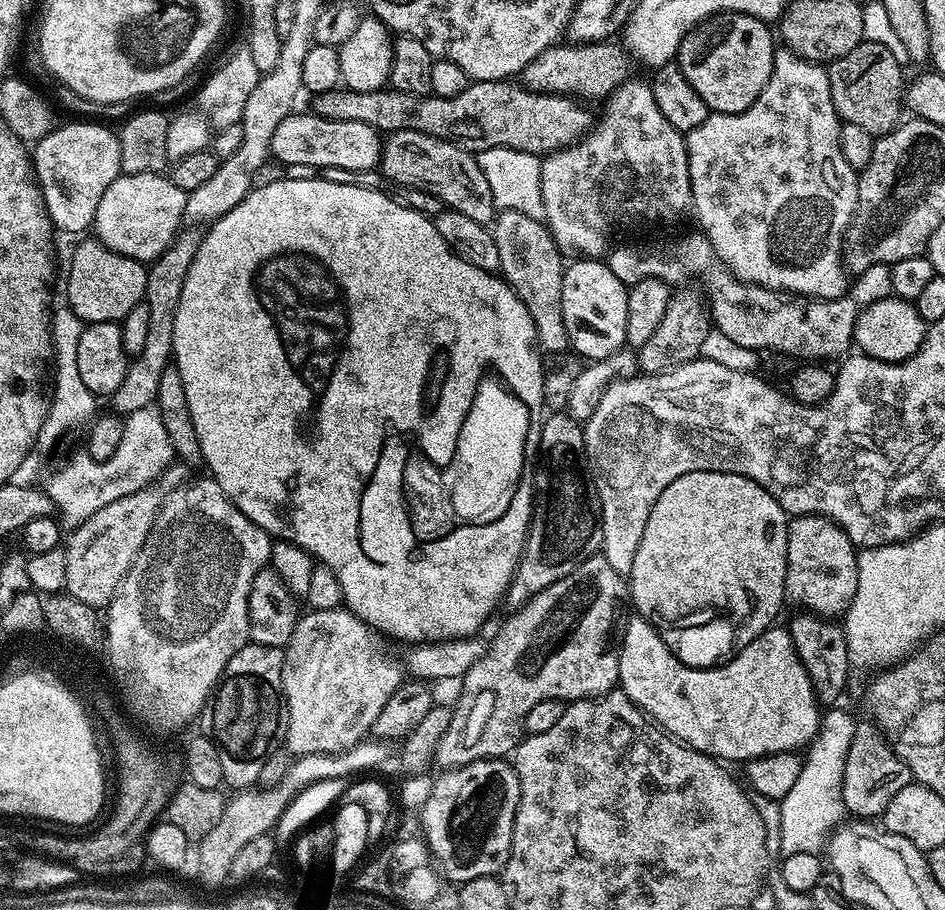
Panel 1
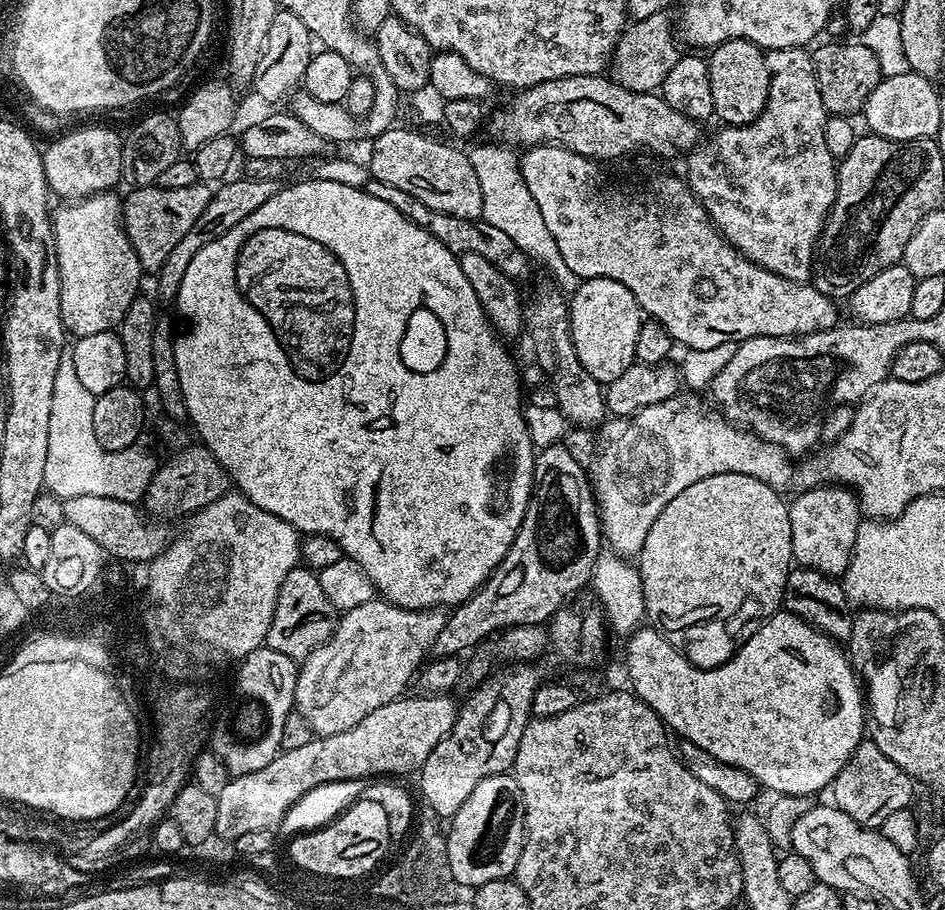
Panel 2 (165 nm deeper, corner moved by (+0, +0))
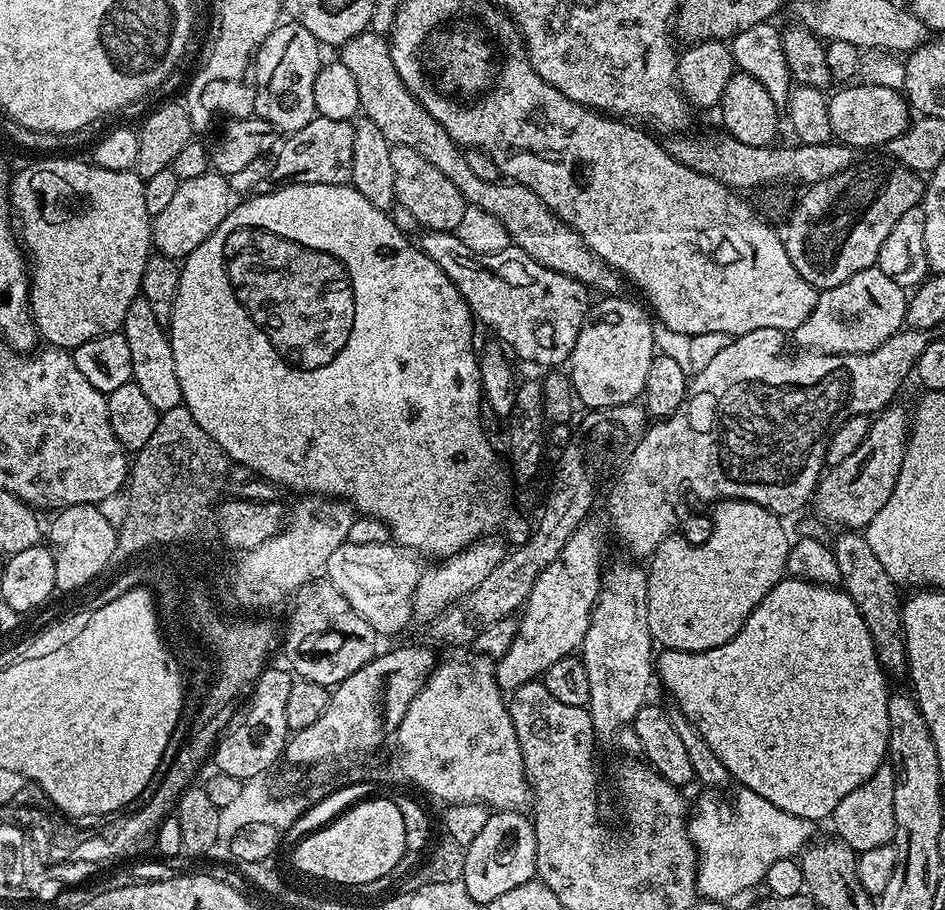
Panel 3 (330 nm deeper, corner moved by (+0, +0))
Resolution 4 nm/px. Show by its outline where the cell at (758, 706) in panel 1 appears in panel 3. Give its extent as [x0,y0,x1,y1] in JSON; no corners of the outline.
[654,578,890,822]

